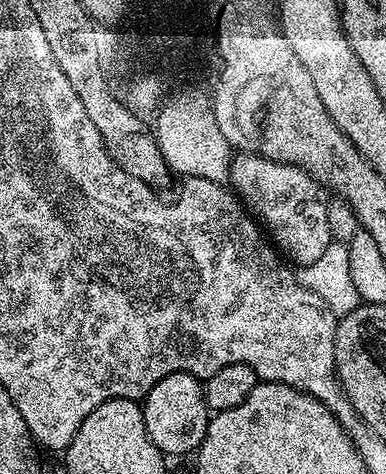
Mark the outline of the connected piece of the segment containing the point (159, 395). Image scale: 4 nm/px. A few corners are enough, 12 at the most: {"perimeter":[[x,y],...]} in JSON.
{"perimeter":[[167,374],[145,395],[166,457],[196,453],[211,413],[202,381]]}

